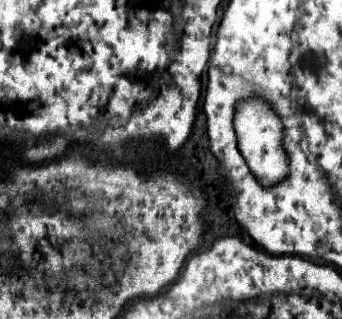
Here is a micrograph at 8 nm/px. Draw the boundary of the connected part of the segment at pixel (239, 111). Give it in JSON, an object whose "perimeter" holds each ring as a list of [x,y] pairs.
{"perimeter":[[[250,96],[236,104],[234,130],[238,138],[238,150],[244,156],[250,172],[262,186],[274,186],[288,176],[288,154],[282,146],[284,126],[272,104],[260,96]]]}

